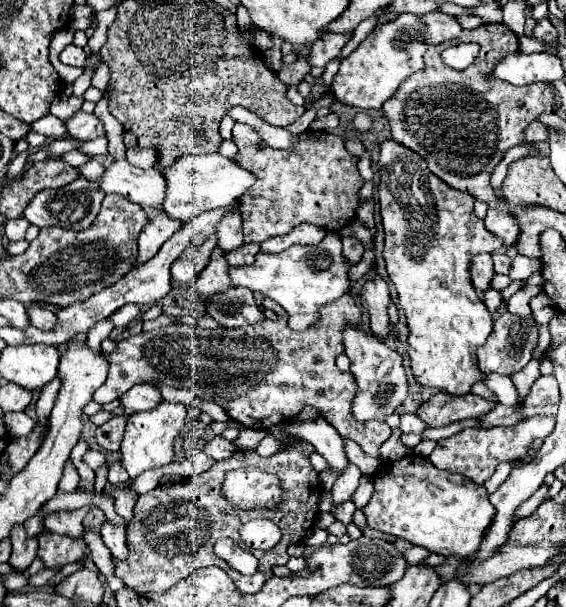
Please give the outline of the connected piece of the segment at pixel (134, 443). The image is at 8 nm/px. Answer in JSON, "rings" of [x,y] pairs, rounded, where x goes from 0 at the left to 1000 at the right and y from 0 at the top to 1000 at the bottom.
{"rings":[[[284,662],[263,679],[246,679],[224,689],[217,728],[214,728],[214,761],[231,787],[242,787],[249,778],[292,768],[306,758],[306,728],[323,708],[330,689],[330,672],[320,662]]]}

